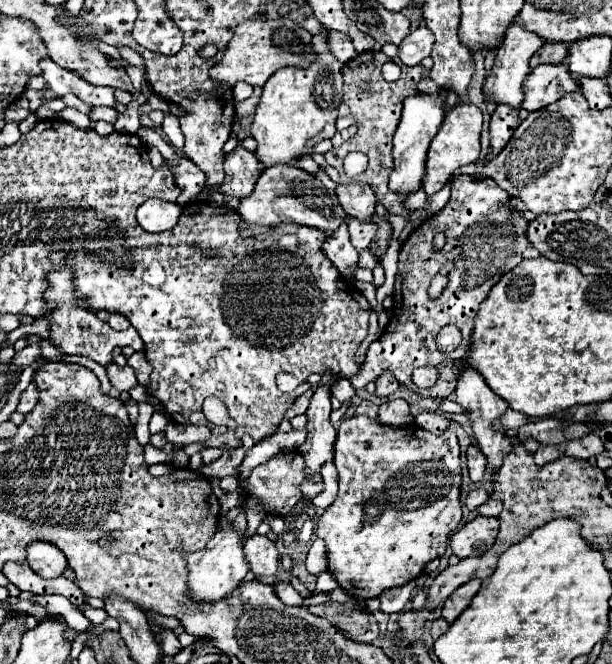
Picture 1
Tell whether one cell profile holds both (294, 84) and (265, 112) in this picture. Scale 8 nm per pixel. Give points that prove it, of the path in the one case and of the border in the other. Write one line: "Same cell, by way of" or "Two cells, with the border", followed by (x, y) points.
Same cell, by way of (275, 96)

